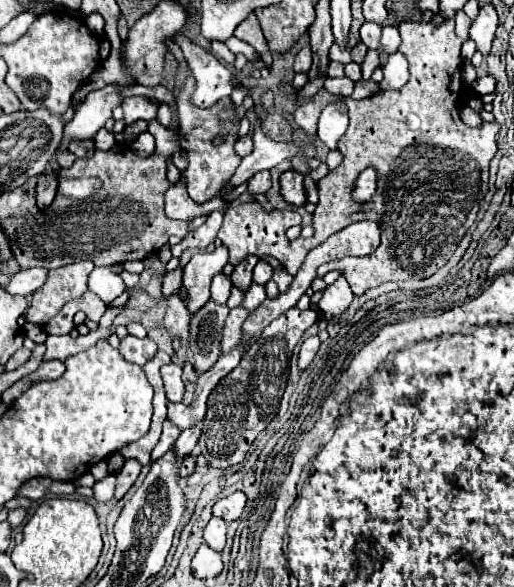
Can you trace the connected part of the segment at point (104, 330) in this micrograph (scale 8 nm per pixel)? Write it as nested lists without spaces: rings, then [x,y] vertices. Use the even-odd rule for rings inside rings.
[[[116,307],[116,309],[106,309],[106,313],[104,313],[104,317],[100,319],[100,327],[96,329],[96,331],[90,331],[88,335],[84,335],[84,337],[78,337],[78,339],[72,339],[70,335],[60,335],[60,337],[56,337],[56,335],[50,335],[48,339],[46,339],[46,355],[44,355],[44,359],[60,359],[60,361],[64,361],[70,353],[78,353],[78,351],[84,351],[84,349],[88,349],[88,347],[92,347],[98,339],[106,339],[108,335],[110,335],[110,325],[112,325],[112,321],[114,321],[114,317],[118,315],[122,311],[122,307]]]

